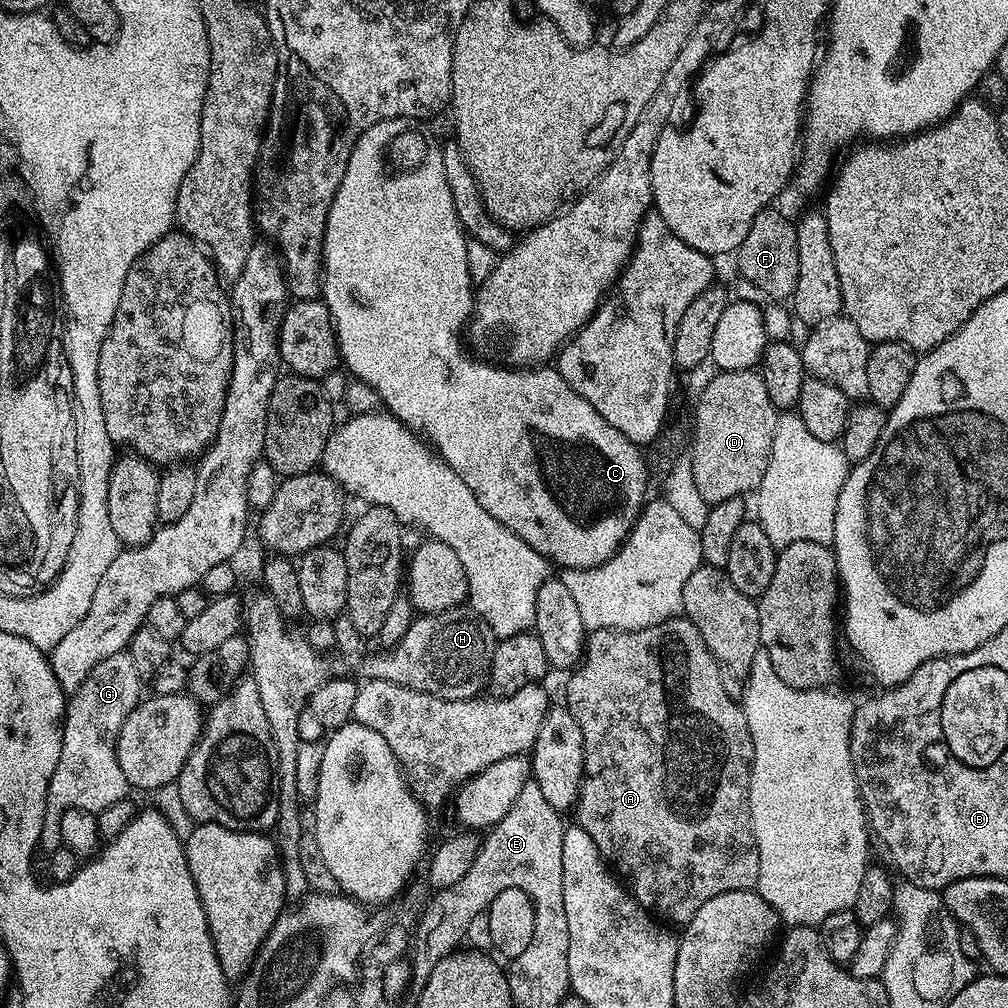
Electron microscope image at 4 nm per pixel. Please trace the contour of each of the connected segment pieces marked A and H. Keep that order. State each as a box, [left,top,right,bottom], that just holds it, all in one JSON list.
[[564,615,758,926],[354,606,498,702]]

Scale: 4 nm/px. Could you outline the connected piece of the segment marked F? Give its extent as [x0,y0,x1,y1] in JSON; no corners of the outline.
[734,206,798,301]

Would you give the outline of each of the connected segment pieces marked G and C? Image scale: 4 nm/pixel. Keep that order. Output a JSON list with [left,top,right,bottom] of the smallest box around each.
[[38,651,142,854],[322,120,648,570]]

